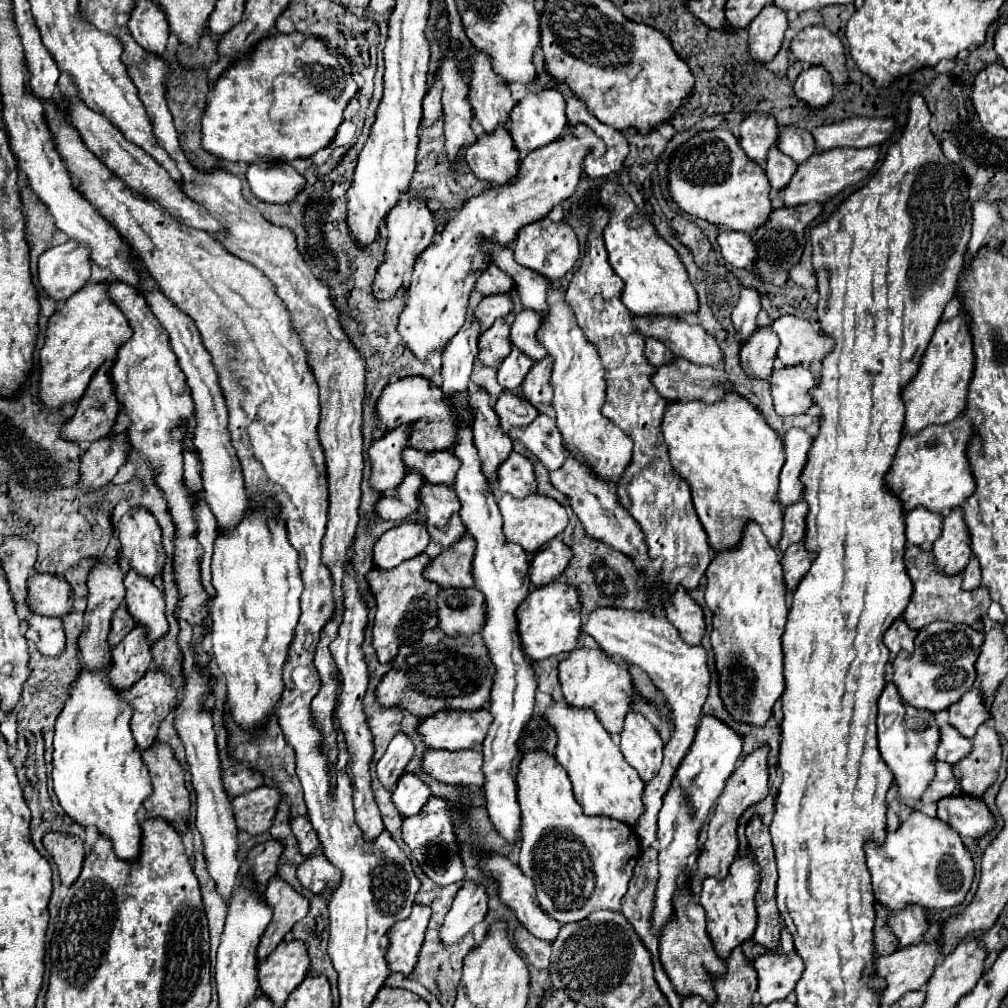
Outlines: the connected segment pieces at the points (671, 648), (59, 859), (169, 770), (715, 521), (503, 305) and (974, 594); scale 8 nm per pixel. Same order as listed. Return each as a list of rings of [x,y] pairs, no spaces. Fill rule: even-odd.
[[[597,608],[595,612],[589,614],[587,624],[583,626],[585,632],[589,632],[599,648],[607,652],[609,656],[619,656],[629,664],[639,666],[643,672],[649,674],[653,684],[663,692],[675,720],[675,728],[671,732],[669,742],[665,744],[663,750],[663,766],[659,774],[647,782],[643,802],[645,802],[645,812],[639,818],[635,826],[635,834],[639,836],[639,842],[643,848],[653,846],[657,840],[657,814],[661,808],[661,800],[671,784],[671,778],[681,764],[683,756],[687,754],[697,722],[701,720],[701,708],[707,700],[709,692],[709,670],[707,670],[707,654],[703,646],[689,646],[685,640],[681,640],[677,628],[669,624],[665,616],[651,616],[647,610],[645,612],[635,612],[635,610],[623,610],[623,608]]]
[[[47,832],[43,836],[43,844],[51,852],[51,856],[59,868],[61,882],[71,886],[77,880],[83,858],[85,858],[81,838],[69,836],[65,832]]]
[[[153,744],[143,752],[143,762],[149,768],[151,780],[153,780],[153,794],[145,800],[145,810],[147,816],[161,816],[167,822],[173,824],[175,816],[183,816],[185,820],[189,818],[189,792],[185,788],[185,776],[183,776],[183,766],[173,754],[173,748],[169,744]]]
[[[729,392],[729,396],[725,396],[725,400],[717,404],[705,404],[701,400],[685,404],[673,402],[667,406],[663,418],[663,436],[669,446],[673,468],[691,486],[693,504],[707,532],[711,550],[715,554],[733,550],[739,544],[743,528],[747,526],[749,520],[761,526],[763,534],[769,536],[769,544],[777,550],[777,544],[781,540],[781,516],[783,516],[783,508],[781,504],[777,504],[777,476],[781,472],[781,464],[785,462],[783,438],[769,428],[765,418],[751,406],[751,402],[743,396],[735,396],[735,392]]]
[[[507,294],[485,296],[475,308],[475,316],[481,320],[481,328],[487,330],[497,318],[505,318],[513,310],[513,300]]]
[[[907,548],[905,566],[907,566],[907,574],[913,582],[911,602],[909,602],[907,610],[903,612],[903,618],[909,624],[909,628],[921,630],[935,620],[947,620],[947,622],[953,622],[953,624],[967,624],[967,626],[983,632],[981,616],[989,610],[989,604],[991,604],[989,590],[985,586],[979,586],[971,592],[961,590],[961,576],[959,574],[955,574],[955,576],[943,574],[941,568],[935,562],[935,556],[933,556],[931,550]]]

